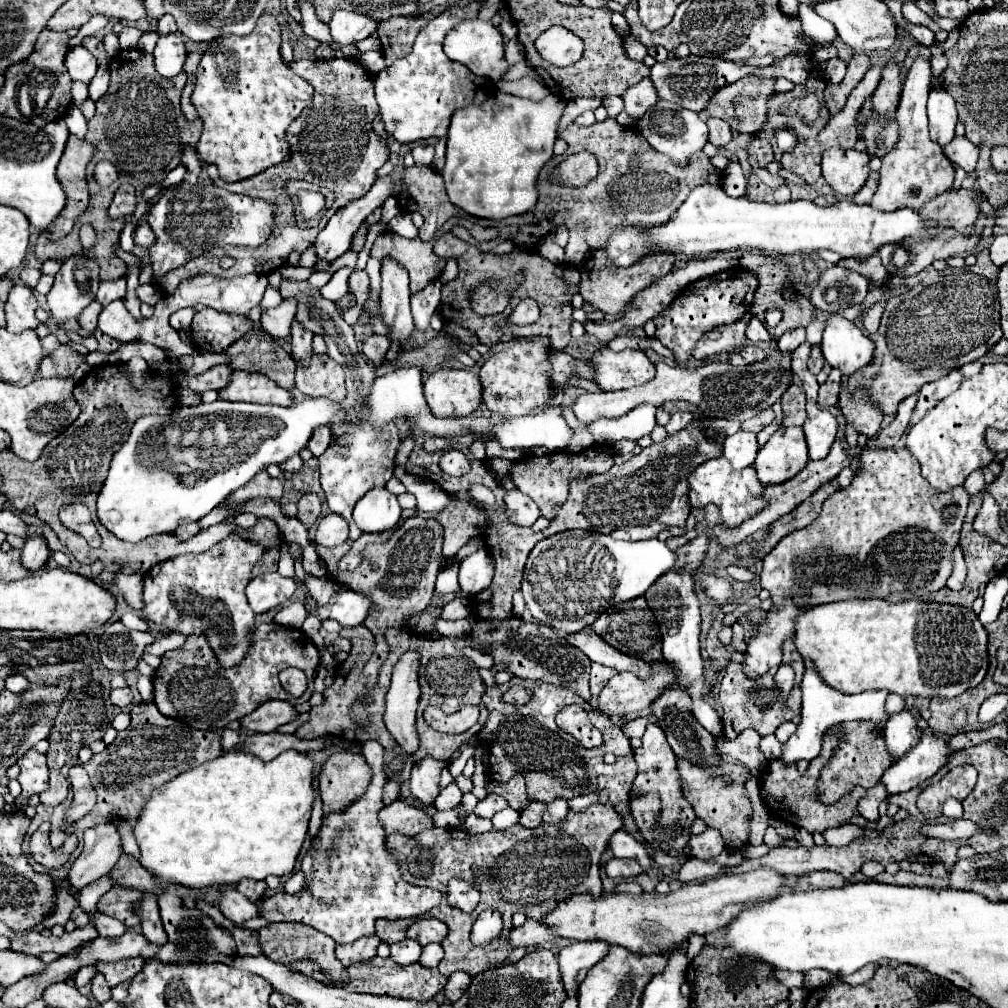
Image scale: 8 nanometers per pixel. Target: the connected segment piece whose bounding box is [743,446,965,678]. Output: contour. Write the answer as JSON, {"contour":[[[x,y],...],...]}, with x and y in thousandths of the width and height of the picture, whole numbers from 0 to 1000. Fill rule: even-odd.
{"contour":[[[856,442],[856,450],[854,450],[854,462],[852,468],[848,470],[846,478],[840,484],[834,484],[830,488],[826,488],[814,504],[814,510],[799,524],[789,526],[785,530],[781,530],[775,538],[771,538],[771,542],[757,554],[757,567],[755,567],[755,581],[761,583],[765,587],[765,595],[767,595],[767,603],[763,605],[761,611],[761,619],[753,625],[747,627],[745,635],[741,637],[741,651],[737,655],[737,663],[741,667],[743,673],[753,673],[755,669],[759,669],[763,663],[773,661],[775,659],[775,641],[781,633],[789,631],[789,613],[795,611],[797,607],[801,607],[803,603],[809,603],[813,599],[820,599],[820,597],[830,597],[830,595],[842,595],[842,593],[880,593],[882,587],[896,587],[896,585],[904,585],[910,589],[916,587],[928,587],[932,583],[938,581],[941,569],[943,569],[943,550],[951,538],[951,528],[957,516],[957,486],[955,482],[945,484],[941,488],[932,488],[928,486],[916,472],[912,466],[912,458],[908,456],[908,452],[902,446],[888,446],[888,444],[880,444],[880,446],[872,446],[872,444],[862,444]]]}

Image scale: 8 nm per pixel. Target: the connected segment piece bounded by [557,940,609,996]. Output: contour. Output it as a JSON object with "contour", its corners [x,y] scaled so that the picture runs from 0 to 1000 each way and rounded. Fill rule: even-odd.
{"contour":[[[590,933],[590,935],[566,935],[557,940],[553,946],[553,956],[557,964],[557,972],[561,978],[563,988],[570,988],[574,976],[578,974],[580,966],[586,958],[600,950],[604,937]]]}

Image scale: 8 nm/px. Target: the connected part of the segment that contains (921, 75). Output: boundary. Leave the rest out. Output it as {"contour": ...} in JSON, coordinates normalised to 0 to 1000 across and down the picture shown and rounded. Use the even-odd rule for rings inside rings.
{"contour":[[[908,60],[900,79],[896,83],[894,91],[894,101],[890,107],[890,123],[892,123],[892,137],[888,145],[874,157],[876,165],[872,169],[872,185],[870,190],[864,198],[864,202],[872,208],[890,208],[894,204],[904,204],[904,206],[914,206],[918,204],[924,196],[932,194],[936,188],[941,188],[945,185],[947,177],[947,165],[943,159],[936,153],[934,145],[924,141],[922,129],[920,129],[920,93],[924,87],[924,63],[920,60]]]}

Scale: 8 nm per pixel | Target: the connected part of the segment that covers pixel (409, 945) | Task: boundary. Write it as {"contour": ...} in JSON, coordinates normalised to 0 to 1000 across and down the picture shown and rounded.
{"contour":[[[406,931],[394,937],[388,937],[388,952],[396,954],[398,958],[404,958],[408,954],[414,954],[418,948],[416,935],[408,935]]]}

